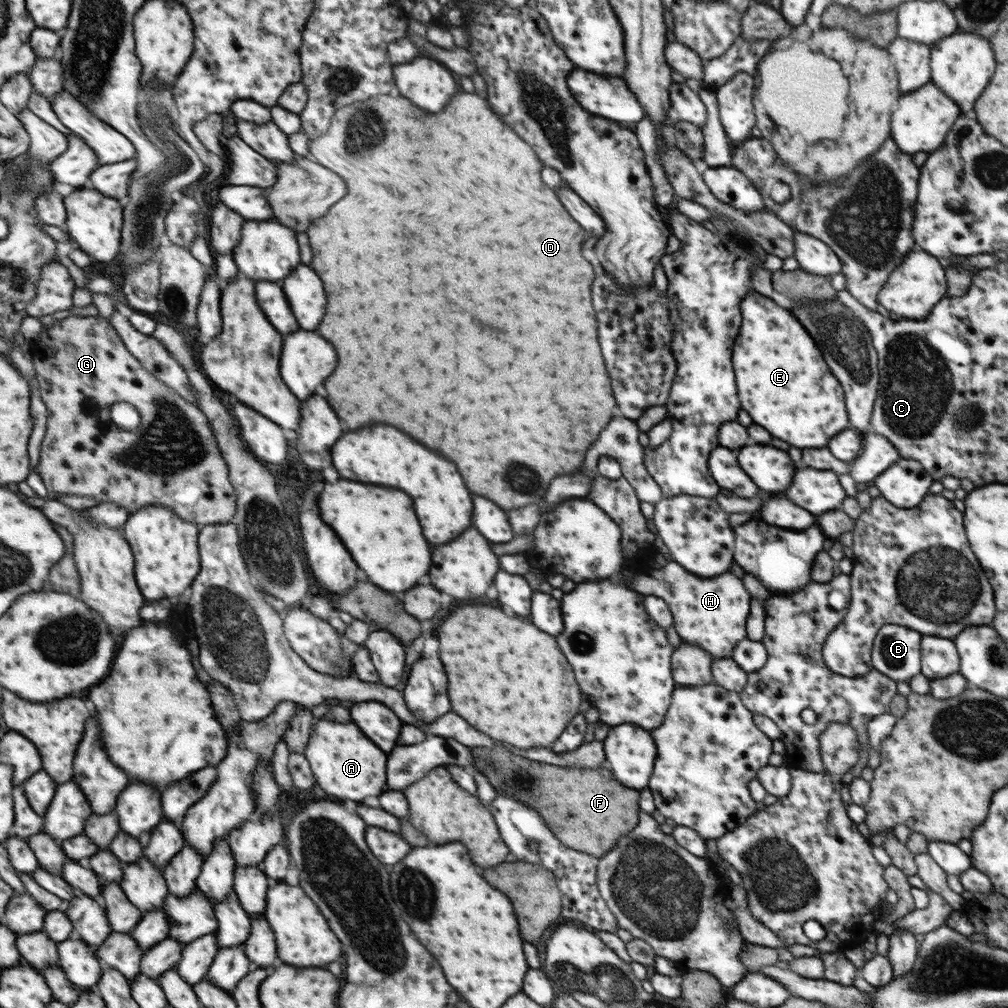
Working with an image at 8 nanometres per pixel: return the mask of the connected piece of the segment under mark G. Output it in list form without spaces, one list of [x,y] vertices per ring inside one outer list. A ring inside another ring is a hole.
[[[72,315],[67,319],[58,320],[53,326],[45,326],[36,340],[36,344],[32,345],[33,353],[35,354],[37,377],[40,381],[41,396],[48,408],[48,429],[42,443],[38,472],[42,476],[51,497],[57,494],[91,496],[99,504],[121,504],[124,508],[131,510],[131,514],[152,505],[164,505],[170,509],[174,509],[178,515],[183,516],[186,520],[199,524],[202,527],[211,524],[235,522],[240,508],[239,494],[237,493],[238,490],[235,487],[235,483],[231,480],[231,468],[226,457],[223,455],[223,449],[221,446],[218,446],[218,440],[216,440],[216,436],[212,432],[209,416],[198,405],[184,399],[175,388],[172,388],[169,384],[160,380],[153,372],[150,372],[140,362],[140,359],[132,354],[131,349],[124,342],[123,336],[117,335],[111,319],[100,317],[100,315],[93,317]],[[117,402],[129,402],[138,408],[143,418],[140,429],[135,431],[126,430],[113,419],[113,406]]]

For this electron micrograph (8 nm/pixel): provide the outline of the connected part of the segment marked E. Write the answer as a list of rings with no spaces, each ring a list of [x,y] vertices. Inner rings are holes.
[[[748,292],[742,303],[742,314],[744,332],[740,332],[740,344],[736,344],[732,364],[736,364],[736,380],[740,380],[740,400],[744,400],[744,410],[774,438],[780,438],[796,448],[826,446],[834,434],[848,426],[848,414],[844,406],[844,390],[826,366],[822,352],[788,310],[776,306],[772,299],[758,292]]]

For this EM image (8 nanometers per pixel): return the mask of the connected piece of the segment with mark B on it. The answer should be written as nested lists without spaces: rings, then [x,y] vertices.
[[[904,625],[884,626],[875,636],[871,651],[874,668],[896,682],[909,682],[921,673],[922,635]]]

